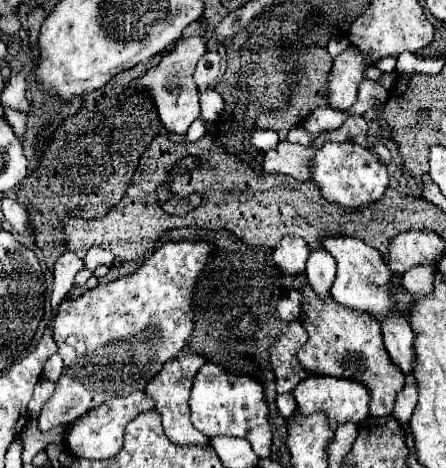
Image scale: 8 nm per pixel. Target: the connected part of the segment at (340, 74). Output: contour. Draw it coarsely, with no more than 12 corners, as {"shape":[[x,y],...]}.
{"shape":[[348,46],[334,58],[330,102],[348,110],[358,98],[368,62]]}

